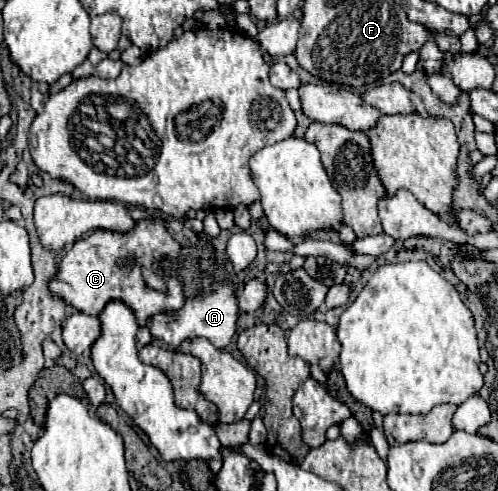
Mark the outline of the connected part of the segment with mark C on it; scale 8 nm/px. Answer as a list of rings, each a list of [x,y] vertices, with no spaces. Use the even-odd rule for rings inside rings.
[[[138,221],[136,227],[130,231],[130,233],[112,233],[112,231],[96,231],[92,233],[90,237],[84,237],[84,239],[78,239],[74,243],[74,247],[64,255],[64,259],[60,261],[60,267],[56,271],[54,277],[50,277],[48,281],[48,289],[52,293],[54,299],[62,299],[66,305],[72,305],[74,309],[82,311],[82,313],[88,313],[88,315],[98,315],[106,301],[110,299],[120,299],[120,301],[126,301],[126,305],[130,305],[136,315],[138,315],[138,321],[140,321],[140,331],[138,331],[138,342],[140,345],[148,345],[151,342],[151,334],[146,329],[146,319],[152,317],[154,313],[158,311],[172,311],[172,309],[180,309],[182,307],[182,301],[184,301],[184,291],[182,291],[182,285],[178,281],[177,275],[159,267],[158,257],[162,255],[168,255],[168,257],[176,257],[180,251],[180,245],[168,235],[168,231],[164,229],[162,221],[156,221],[156,223],[148,223],[148,221]],[[132,265],[146,265],[146,267],[154,267],[157,265],[157,270],[164,275],[166,283],[168,283],[168,291],[166,293],[160,293],[160,291],[152,291],[152,289],[146,289],[144,281],[142,281],[142,273],[140,271],[132,271]]]

